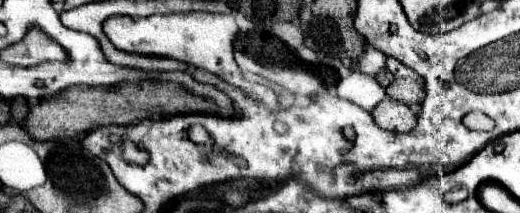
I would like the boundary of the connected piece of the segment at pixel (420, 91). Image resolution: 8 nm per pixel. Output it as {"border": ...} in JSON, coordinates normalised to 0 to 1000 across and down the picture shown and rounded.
{"border":[[[765,366],[742,413],[742,451],[792,498],[815,469],[815,413],[792,366]]]}

